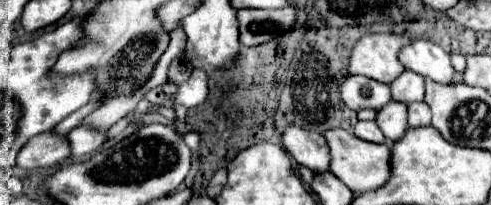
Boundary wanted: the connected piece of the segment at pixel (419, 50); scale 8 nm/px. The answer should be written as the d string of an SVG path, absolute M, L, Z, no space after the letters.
M413 39L401 47L399 61L405 69L411 69L437 83L451 83L455 69L449 63L449 53L427 39Z

